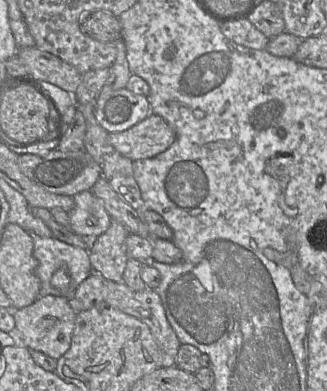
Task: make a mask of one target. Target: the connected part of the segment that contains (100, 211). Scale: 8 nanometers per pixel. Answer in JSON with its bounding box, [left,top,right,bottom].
[68,190,111,237]

